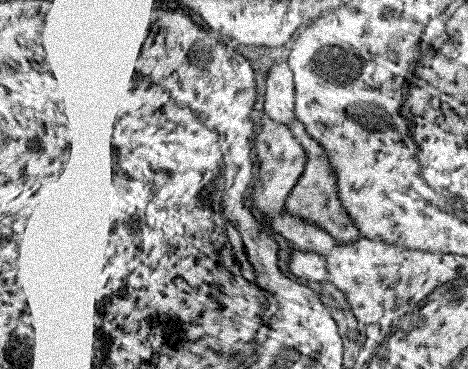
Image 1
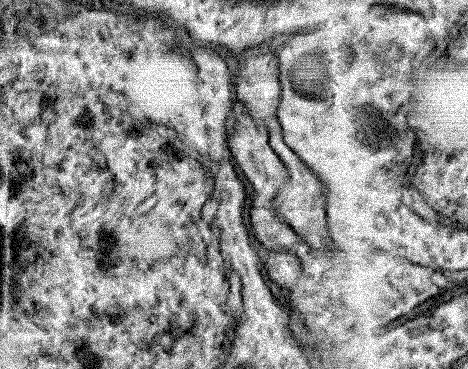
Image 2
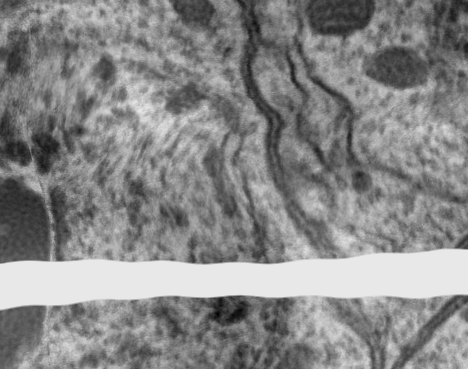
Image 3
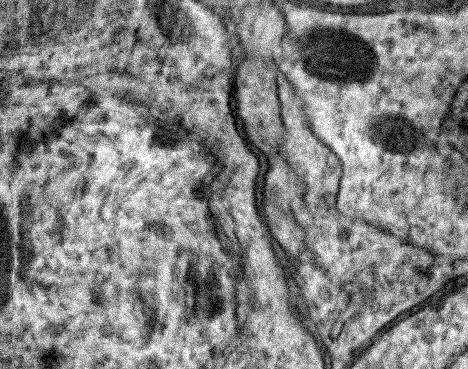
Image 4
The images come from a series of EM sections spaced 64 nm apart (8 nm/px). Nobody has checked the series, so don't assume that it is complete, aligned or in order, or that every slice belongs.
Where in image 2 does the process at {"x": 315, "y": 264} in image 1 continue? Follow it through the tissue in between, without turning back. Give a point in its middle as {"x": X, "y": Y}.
{"x": 285, "y": 269}

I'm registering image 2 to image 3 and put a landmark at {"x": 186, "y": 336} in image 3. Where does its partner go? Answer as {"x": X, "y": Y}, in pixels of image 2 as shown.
{"x": 138, "y": 349}

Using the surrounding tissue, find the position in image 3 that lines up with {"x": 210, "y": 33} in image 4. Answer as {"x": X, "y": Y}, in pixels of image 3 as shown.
{"x": 223, "y": 7}

